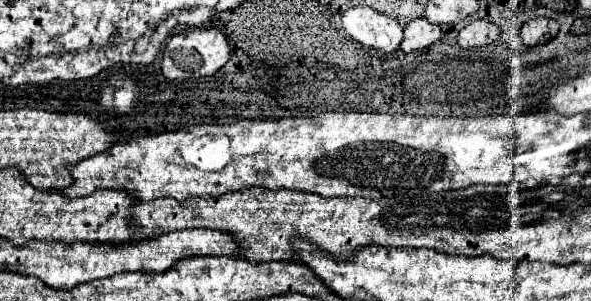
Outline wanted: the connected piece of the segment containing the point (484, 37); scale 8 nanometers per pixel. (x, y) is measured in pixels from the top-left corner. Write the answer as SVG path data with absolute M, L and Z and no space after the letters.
M473 20L465 28L457 32L457 44L461 48L471 48L471 46L485 46L491 44L499 38L501 30L489 20Z

